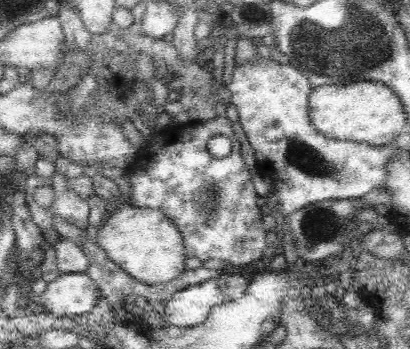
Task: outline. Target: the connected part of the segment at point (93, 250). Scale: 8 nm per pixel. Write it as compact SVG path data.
M87 233L81 237L81 249L87 256L87 274L97 285L97 288L99 288L100 295L105 297L107 303L109 303L112 308L117 306L127 307L129 303L135 302L136 297L145 297L149 303L161 304L168 301L173 293L177 293L177 291L181 291L181 289L187 288L189 285L195 285L195 283L205 283L205 281L217 279L219 273L221 273L221 271L200 266L196 269L185 269L183 274L180 274L168 283L146 285L129 276L129 273L126 273L124 269L121 269L114 261L111 261L96 240L90 239Z

